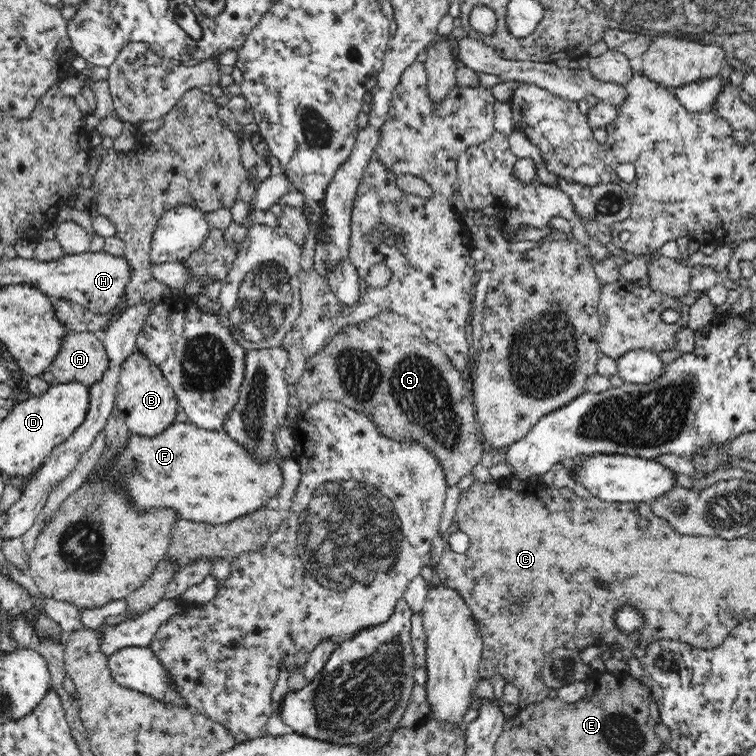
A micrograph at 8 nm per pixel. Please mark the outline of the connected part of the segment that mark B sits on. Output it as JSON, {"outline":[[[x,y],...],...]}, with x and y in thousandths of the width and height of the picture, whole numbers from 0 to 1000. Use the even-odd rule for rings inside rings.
{"outline":[[[180,462],[160,484],[152,537],[172,573],[204,577],[231,558],[237,532],[214,491],[188,464]]]}

